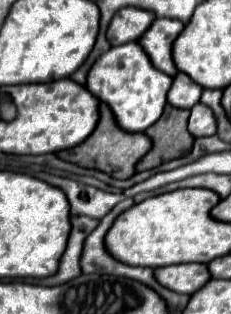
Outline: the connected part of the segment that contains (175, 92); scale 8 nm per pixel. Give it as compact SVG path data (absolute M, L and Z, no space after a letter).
M178 72L170 86L168 104L176 108L192 108L200 100L200 94L202 94L202 88L196 82L192 82L186 74Z

